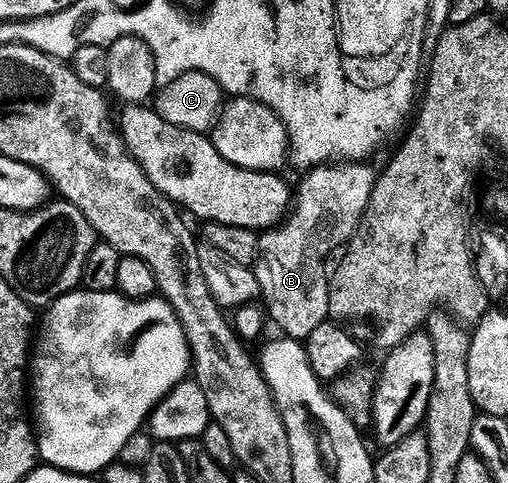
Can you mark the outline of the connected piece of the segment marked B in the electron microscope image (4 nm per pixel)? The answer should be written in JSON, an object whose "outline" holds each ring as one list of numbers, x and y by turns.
{"outline":[[337,162,332,166,322,166,320,168,312,169,312,171,306,175,309,177,302,182,301,189,299,189,298,192,296,189,295,203,292,205,291,211,288,213,287,219,284,223,272,230,266,231,259,239,259,254,257,255,255,271,257,274,257,281,261,287,261,300,263,301,264,307,267,309,268,319,272,321,272,323,274,320,274,322,285,331,282,333,284,333,284,335,290,340,296,340,298,342,305,341,316,328,330,319,329,281,331,279,331,268,330,265,327,266,325,263,327,263,333,255,336,257,338,253,348,245,349,241,352,240,353,235,357,232,357,227,361,225,361,219,365,217,365,211,369,205,369,199,373,193,373,187,377,185,378,177,378,173,376,171,372,172,372,170,368,168,369,166,370,165,365,162]]}

